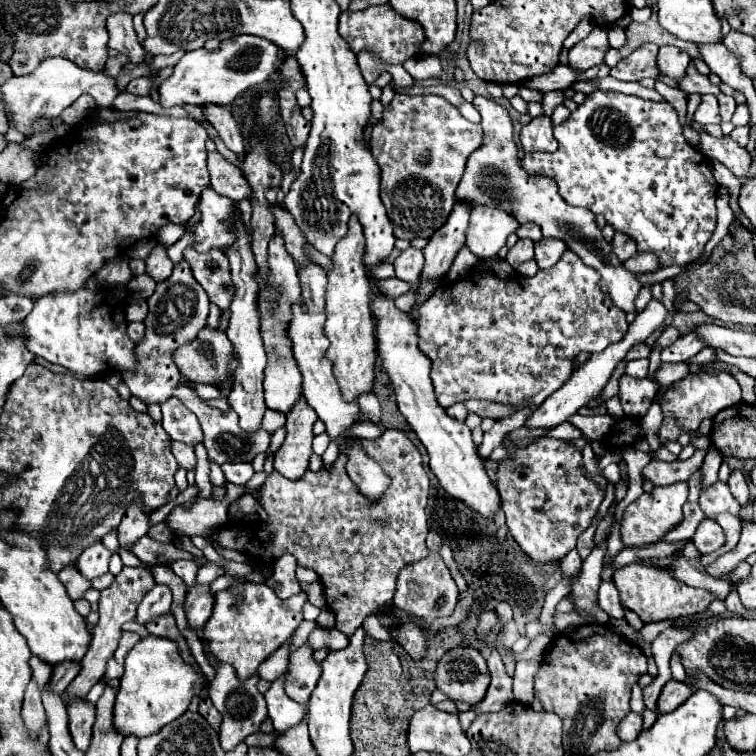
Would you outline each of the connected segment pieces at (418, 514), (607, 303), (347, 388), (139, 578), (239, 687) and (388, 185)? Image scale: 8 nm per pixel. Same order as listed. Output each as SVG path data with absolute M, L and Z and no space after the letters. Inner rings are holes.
M396 429L384 431L378 439L360 439L360 443L368 455L372 455L380 465L384 465L384 471L392 479L380 503L370 507L368 501L360 495L360 491L356 491L354 483L348 479L344 471L344 457L340 455L338 461L330 467L330 471L326 469L318 473L306 471L304 477L296 481L284 479L278 471L268 475L260 497L260 503L268 513L268 523L252 523L248 527L238 525L232 529L222 527L216 539L216 543L220 543L222 547L236 549L248 555L250 559L258 559L258 563L264 565L272 563L282 553L292 553L298 559L300 567L308 567L320 575L326 591L326 603L330 611L336 615L336 629L348 637L354 635L354 631L362 625L362 621L368 615L374 615L378 609L392 603L400 569L428 557L430 553L426 547L426 535L428 535L426 501L428 501L430 481L422 467L420 451L402 431ZM378 519L386 519L388 525L386 527L378 525Z
M566 251L560 261L550 267L544 269L544 275L534 275L530 279L524 277L514 277L514 279L496 279L496 277L488 277L488 279L460 279L454 281L450 285L438 287L434 291L434 295L428 299L428 303L424 303L420 307L420 323L418 323L418 347L424 355L428 355L428 359L432 361L432 383L434 383L434 391L436 391L436 399L440 403L440 407L448 409L450 405L458 403L458 401L468 401L468 399L486 399L486 401L494 401L494 403L508 403L514 405L518 411L522 409L530 409L532 405L542 403L552 391L560 389L560 383L568 381L568 375L572 375L572 365L574 365L574 357L582 351L604 351L604 347L618 343L624 337L624 331L628 331L628 323L626 323L626 313L614 305L614 301L610 299L610 295L602 291L600 287L600 275L598 271L594 271L592 267L584 265L582 259L572 253Z
M356 215L348 221L348 233L336 243L334 255L330 257L332 269L326 269L328 289L326 289L326 335L330 339L328 359L334 363L334 373L340 383L344 399L358 399L364 391L372 389L374 383L374 363L376 363L376 337L372 319L372 289L368 273L364 267L364 233Z
M124 567L114 583L104 589L100 593L100 599L98 599L98 613L100 613L100 621L98 625L94 627L92 631L92 641L90 641L90 649L88 653L84 655L82 659L82 669L80 673L76 675L76 679L68 685L68 689L62 693L62 701L64 705L68 705L72 699L84 699L86 693L92 689L92 685L96 685L100 681L100 677L104 675L106 671L106 661L114 655L116 647L118 647L118 641L122 637L122 625L126 621L132 621L136 617L136 607L140 605L140 599L154 587L154 579L150 575L150 569L148 567Z
M208 653L206 655L210 667L216 671L216 677L208 683L208 697L212 699L214 707L220 711L222 715L222 727L220 727L220 743L224 745L224 751L234 749L238 743L242 743L248 735L256 733L260 729L260 723L266 719L268 711L266 711L266 701L264 695L258 691L258 675L252 675L250 679L238 679L236 671L228 665L228 663L218 663L218 659Z
M394 95L390 107L384 111L382 123L378 123L372 129L370 149L380 167L380 199L386 207L388 219L398 239L408 239L408 241L416 237L430 239L434 231L438 231L446 223L456 203L454 191L458 187L458 181L462 179L464 163L468 155L476 147L480 147L480 143L482 143L480 125L466 121L462 113L452 103L448 103L444 97L440 95L416 95L416 97Z

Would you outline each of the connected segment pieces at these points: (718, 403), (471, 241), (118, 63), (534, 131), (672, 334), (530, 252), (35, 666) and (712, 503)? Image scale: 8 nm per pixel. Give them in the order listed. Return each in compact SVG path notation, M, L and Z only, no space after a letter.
M717 361L700 365L700 369L696 373L688 373L684 379L672 383L658 399L662 413L664 413L664 421L662 427L658 431L658 439L660 443L666 441L676 441L682 433L690 433L696 431L700 421L706 417L714 417L718 411L734 407L740 403L740 385L734 379L732 373L728 373L726 369L718 367Z
M476 207L470 211L470 225L466 231L466 247L480 259L494 257L510 233L520 225L512 215L498 207Z
M121 53L118 54L117 57L109 57L106 62L106 69L108 69L106 73L108 73L110 77L116 77L116 75L120 73L122 67L124 67L124 63L128 63L128 61L126 61L126 56Z
M536 117L532 119L530 125L524 125L522 127L522 133L520 133L520 141L522 141L522 149L526 153L534 153L534 151L546 151L546 153L552 153L556 151L558 143L552 135L552 123L550 123L550 117Z
M668 327L662 335L660 335L660 339L656 341L656 345L662 345L662 347L668 347L668 345L672 345L676 339L680 337L680 333L678 333L678 329L676 327Z
M520 239L514 247L510 247L508 255L506 255L506 261L516 269L518 265L526 263L534 259L534 241L528 241L528 239Z
M32 657L30 659L30 669L32 669L32 679L36 679L36 683L40 683L40 687L48 687L48 675L52 673L52 667L40 663L40 659Z
M716 481L714 485L708 485L700 491L700 507L706 511L708 517L716 517L724 511L730 511L734 515L740 513L740 503L734 499L724 481Z

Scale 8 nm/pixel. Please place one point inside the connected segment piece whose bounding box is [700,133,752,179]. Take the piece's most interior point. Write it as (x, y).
(737, 159)

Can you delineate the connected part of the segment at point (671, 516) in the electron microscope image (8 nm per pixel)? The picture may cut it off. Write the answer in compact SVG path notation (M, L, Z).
M672 483L664 487L654 487L652 493L642 493L636 501L632 501L620 521L620 537L624 547L644 547L650 543L662 541L662 537L674 529L682 519L682 505L688 499L688 485L686 483Z

